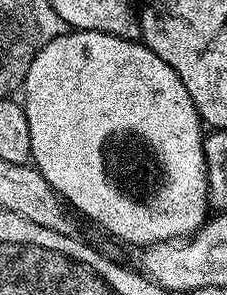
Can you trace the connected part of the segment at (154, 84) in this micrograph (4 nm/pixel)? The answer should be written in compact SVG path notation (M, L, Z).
M87 29L67 31L52 40L28 67L24 86L24 108L28 115L28 131L32 131L32 161L42 172L44 179L54 188L54 192L67 206L79 209L90 221L95 221L102 229L107 229L114 237L127 241L130 245L145 247L163 241L188 237L197 233L208 220L208 179L206 178L206 156L202 150L204 140L204 122L199 117L184 83L180 83L180 75L142 44L141 40L129 41L116 35L97 33Z

